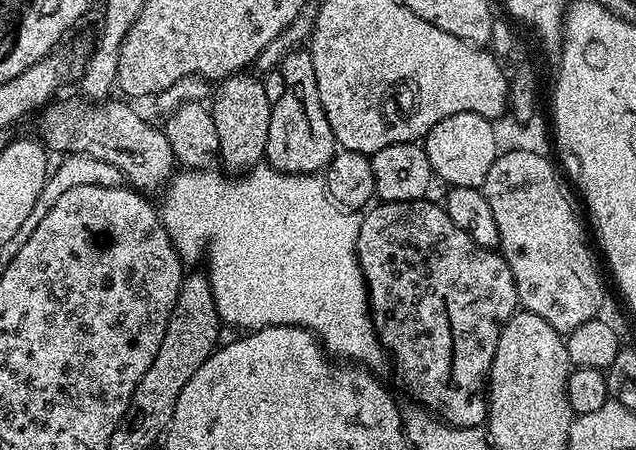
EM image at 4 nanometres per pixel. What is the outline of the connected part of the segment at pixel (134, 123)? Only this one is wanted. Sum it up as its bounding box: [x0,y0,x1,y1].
[39,98,175,194]

